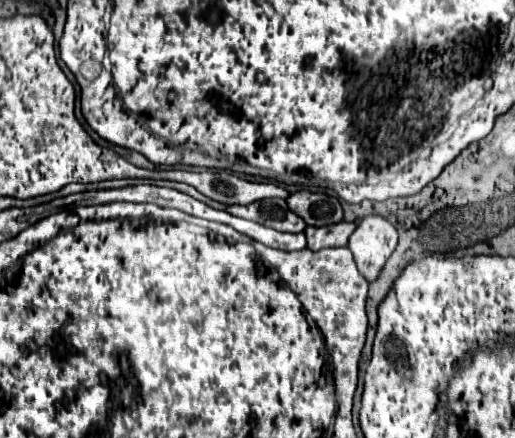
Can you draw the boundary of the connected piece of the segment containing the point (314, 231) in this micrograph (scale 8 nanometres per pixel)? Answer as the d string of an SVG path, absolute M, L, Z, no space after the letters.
M338 222L338 224L330 224L330 226L320 226L320 228L306 226L304 234L306 234L310 250L322 250L322 248L330 248L330 246L346 246L348 236L354 230L356 230L356 224Z

